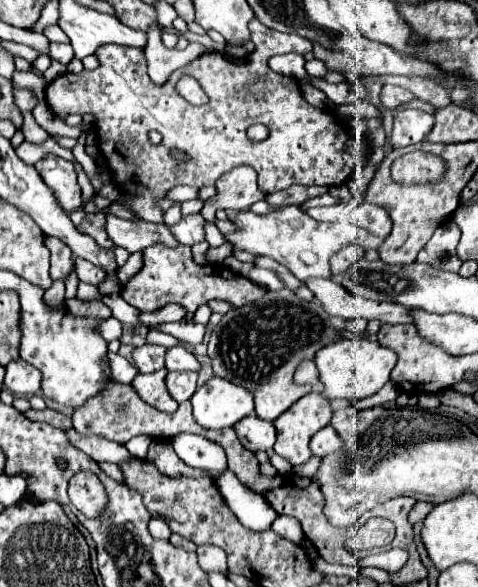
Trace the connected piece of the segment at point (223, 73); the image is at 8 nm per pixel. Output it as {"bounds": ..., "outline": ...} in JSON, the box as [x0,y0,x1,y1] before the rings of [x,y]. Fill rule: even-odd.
{"bounds":[46,18,369,222],"outline":[[[253,18],[249,25],[251,40],[255,45],[255,50],[250,54],[248,62],[236,64],[230,62],[224,54],[220,52],[208,52],[192,60],[190,64],[178,68],[172,72],[168,82],[164,86],[156,86],[148,72],[146,72],[146,60],[144,52],[136,48],[122,48],[108,44],[106,48],[100,48],[96,52],[100,60],[100,68],[96,70],[82,70],[80,74],[64,74],[56,78],[52,84],[46,88],[46,98],[52,108],[52,112],[60,118],[68,114],[94,114],[94,128],[98,132],[98,148],[104,154],[108,168],[114,172],[116,186],[132,196],[130,200],[124,200],[126,204],[132,206],[138,218],[146,222],[162,222],[162,210],[156,206],[158,200],[164,198],[164,192],[178,186],[178,184],[190,184],[190,186],[210,186],[214,184],[224,172],[238,164],[248,164],[256,170],[258,174],[258,188],[264,194],[272,194],[278,190],[286,190],[292,184],[302,184],[302,186],[340,186],[344,184],[357,162],[361,162],[368,157],[369,147],[365,141],[355,140],[346,126],[338,120],[336,114],[332,114],[326,108],[316,108],[310,106],[298,86],[298,80],[276,74],[268,68],[268,58],[276,54],[288,54],[288,52],[298,52],[306,54],[312,50],[312,42],[294,36],[294,34],[284,34],[278,30],[272,30],[264,26],[260,20]],[[184,76],[192,76],[208,94],[210,102],[206,106],[190,106],[178,92],[176,92],[176,82]],[[252,124],[264,124],[270,128],[270,136],[262,142],[252,142],[246,136],[246,130]],[[150,130],[158,130],[164,134],[160,144],[152,144],[148,138]],[[170,148],[184,150],[188,156],[192,156],[188,162],[174,162],[170,158]]]}

